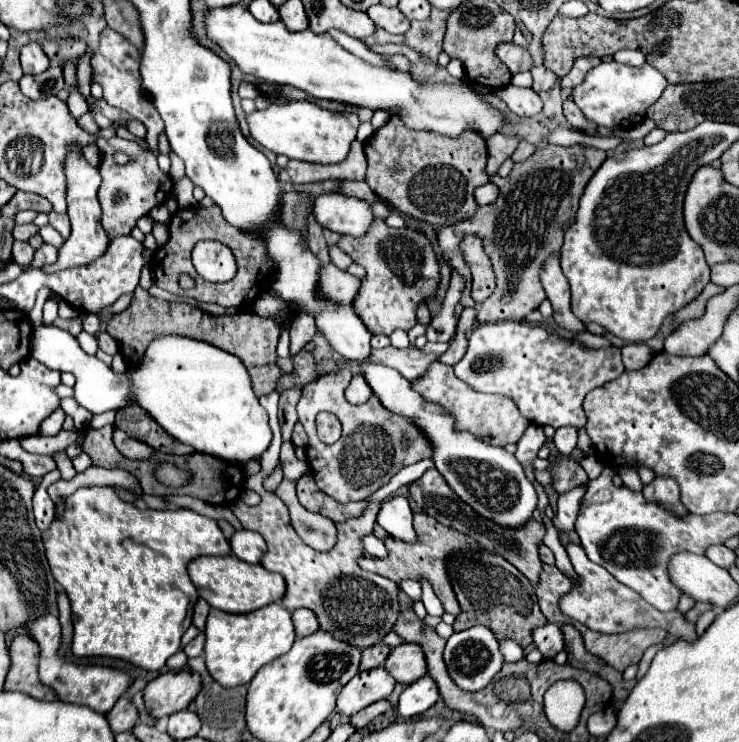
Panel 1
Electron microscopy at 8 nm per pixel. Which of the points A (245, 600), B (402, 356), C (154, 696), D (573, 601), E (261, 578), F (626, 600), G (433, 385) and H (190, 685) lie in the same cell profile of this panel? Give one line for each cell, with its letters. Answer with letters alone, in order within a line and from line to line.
A E
B
C H
D F
G

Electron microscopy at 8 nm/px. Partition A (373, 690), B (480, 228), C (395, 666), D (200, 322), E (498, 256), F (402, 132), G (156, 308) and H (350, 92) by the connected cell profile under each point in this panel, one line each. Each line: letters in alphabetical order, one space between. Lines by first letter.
A
B E
C
D G
F
H

